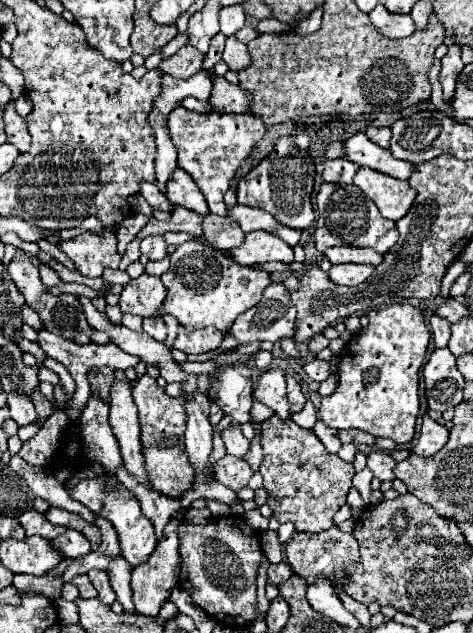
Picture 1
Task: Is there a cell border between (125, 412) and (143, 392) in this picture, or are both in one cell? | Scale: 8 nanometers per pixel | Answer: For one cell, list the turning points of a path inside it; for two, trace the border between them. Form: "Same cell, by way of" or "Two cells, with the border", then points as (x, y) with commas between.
Two cells, with the border (132, 389), (133, 400), (134, 403), (137, 405), (139, 413), (141, 448), (144, 456), (144, 467), (146, 468), (148, 479), (150, 480), (150, 486)

